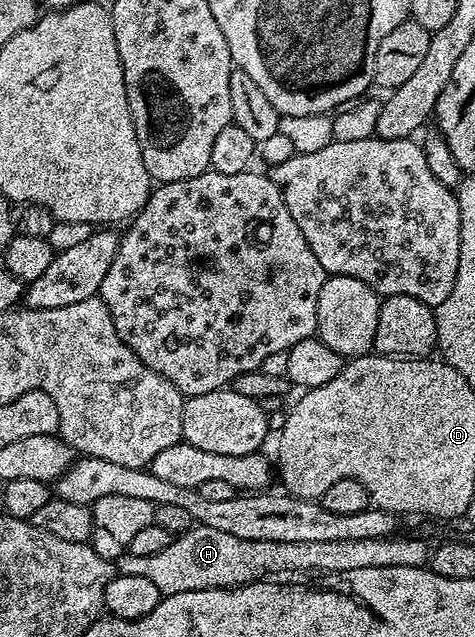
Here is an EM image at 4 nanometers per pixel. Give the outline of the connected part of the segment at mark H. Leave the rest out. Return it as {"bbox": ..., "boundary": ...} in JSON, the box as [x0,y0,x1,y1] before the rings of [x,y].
{"bbox":[114,524,430,595],"boundary":[[[193,524],[185,533],[173,536],[170,547],[155,555],[134,555],[125,552],[116,558],[114,565],[122,575],[142,575],[158,587],[161,595],[178,595],[182,591],[203,589],[235,589],[237,585],[251,585],[254,581],[271,578],[272,573],[332,573],[342,575],[358,567],[424,567],[430,561],[430,545],[416,537],[393,535],[382,539],[346,539],[338,543],[274,543],[251,541],[226,535],[226,531],[214,531],[214,527]]]}

